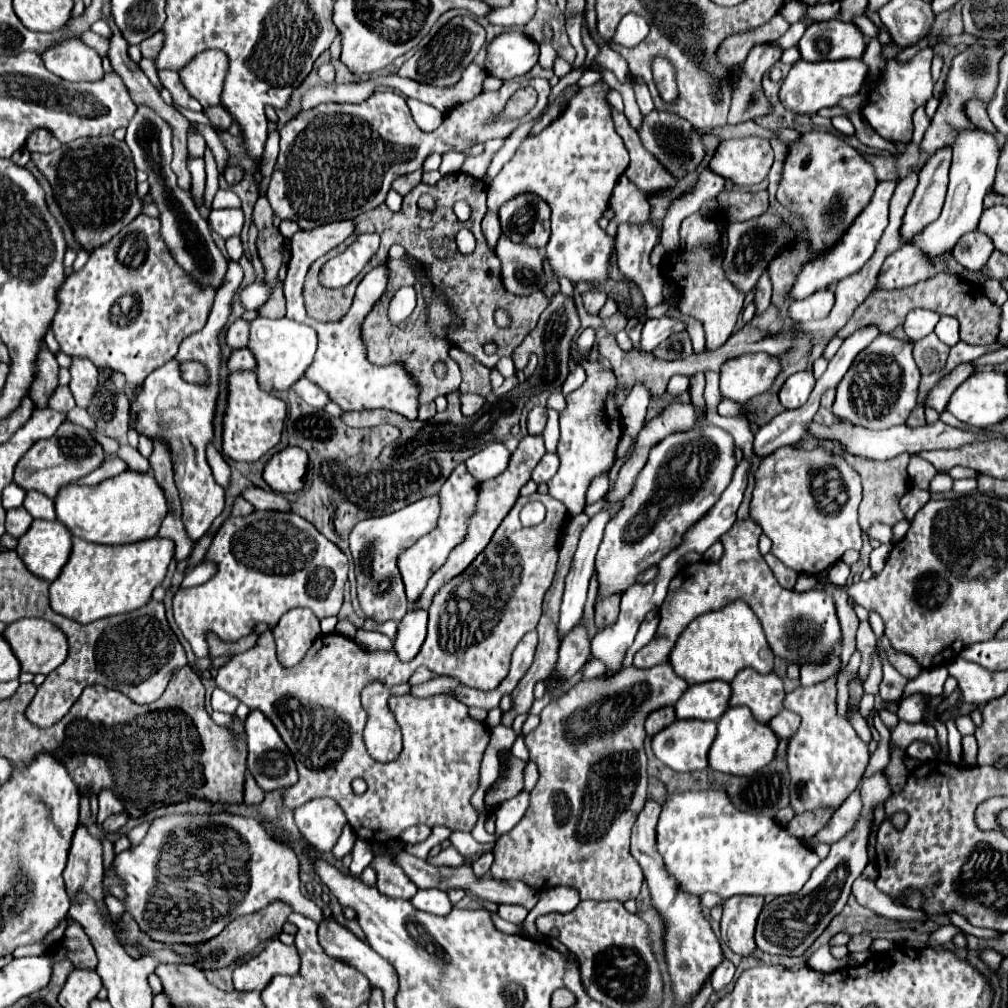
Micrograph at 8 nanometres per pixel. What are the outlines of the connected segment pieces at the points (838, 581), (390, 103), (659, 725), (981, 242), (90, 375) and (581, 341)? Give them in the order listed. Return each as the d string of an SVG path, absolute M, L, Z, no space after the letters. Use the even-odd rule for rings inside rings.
M843 561L835 563L835 567L829 569L829 579L831 579L835 585L845 585L847 579L849 579L849 565L845 565Z
M531 79L527 83L505 81L501 89L483 91L473 101L449 111L443 125L431 133L423 133L415 125L405 99L393 91L377 91L357 105L321 103L315 109L299 113L281 129L281 151L267 199L275 215L295 221L301 229L355 219L357 215L379 207L385 201L391 183L401 175L421 169L431 153L467 153L473 143L485 143L497 137L505 139L519 125L533 121L545 109L549 91L547 79ZM523 85L531 85L539 93L537 107L521 119L503 121L499 117L501 111L511 95Z
M663 707L659 711L653 711L649 717L647 717L647 723L645 723L645 729L647 729L647 735L653 737L657 735L661 729L669 727L673 721L675 721L675 709L673 707Z
M971 231L963 235L963 239L959 239L959 243L953 249L953 255L967 269L981 269L989 261L993 251L995 245L989 235L981 231Z
M73 359L71 367L71 391L79 407L87 409L93 401L95 389L99 385L99 371L87 359Z
M593 327L586 328L577 340L577 345L580 352L587 351L595 344L595 330Z

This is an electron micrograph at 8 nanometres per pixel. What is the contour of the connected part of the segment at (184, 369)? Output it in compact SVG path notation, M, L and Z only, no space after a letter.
M198 361L181 363L180 370L185 381L195 384L207 384L208 373L205 366Z

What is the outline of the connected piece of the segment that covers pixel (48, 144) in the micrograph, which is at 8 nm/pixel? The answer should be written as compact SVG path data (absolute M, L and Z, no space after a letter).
M35 129L35 131L31 131L29 133L29 137L27 137L27 149L31 151L31 153L51 153L51 151L55 151L55 149L59 149L59 141L49 133L49 131L45 131L45 129Z

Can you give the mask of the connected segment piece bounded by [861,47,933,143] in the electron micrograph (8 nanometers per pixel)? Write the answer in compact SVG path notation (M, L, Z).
M927 47L909 63L901 65L895 59L887 61L887 71L883 75L883 83L869 95L869 101L861 111L865 121L883 139L893 141L893 143L909 143L911 141L911 135L913 135L911 115L919 105L925 105L931 99L931 91L933 91L931 59L933 59L933 49Z

